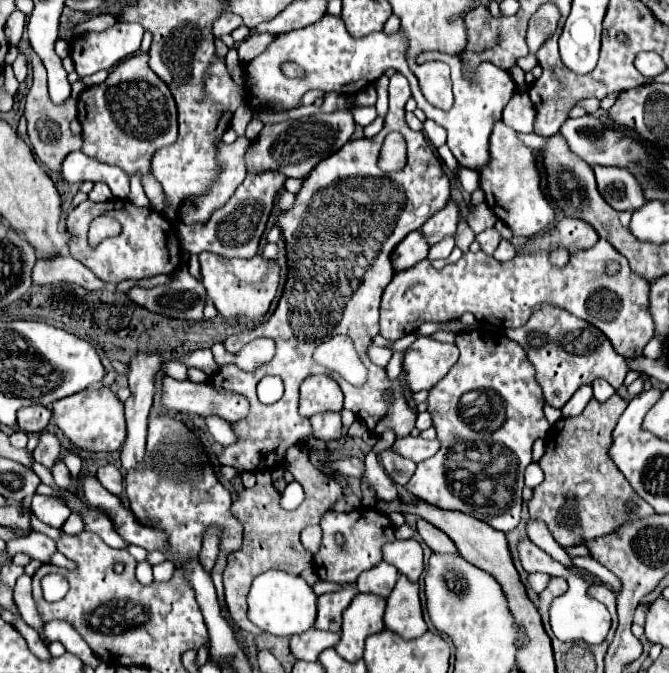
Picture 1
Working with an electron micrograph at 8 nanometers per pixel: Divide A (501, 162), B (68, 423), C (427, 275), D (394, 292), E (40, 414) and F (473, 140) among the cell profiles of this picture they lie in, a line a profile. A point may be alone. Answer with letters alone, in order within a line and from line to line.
A
B
C D
E
F

